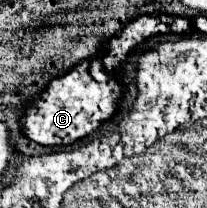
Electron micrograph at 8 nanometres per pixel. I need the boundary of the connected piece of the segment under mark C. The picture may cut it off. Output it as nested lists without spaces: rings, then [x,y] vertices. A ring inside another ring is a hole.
[[[86,61],[76,65],[76,69],[68,71],[60,79],[54,79],[48,89],[34,99],[34,103],[26,109],[26,117],[22,117],[22,129],[26,137],[42,145],[72,145],[116,115],[118,103],[124,97],[124,83],[116,79],[98,83],[90,75],[88,65],[90,63]]]

